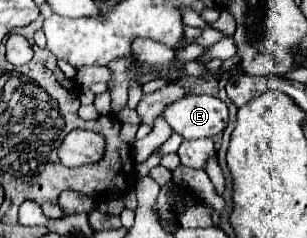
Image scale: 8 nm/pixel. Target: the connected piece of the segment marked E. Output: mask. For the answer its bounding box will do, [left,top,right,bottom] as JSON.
[163,96,229,138]

